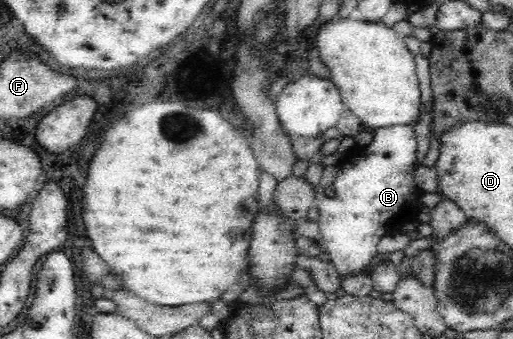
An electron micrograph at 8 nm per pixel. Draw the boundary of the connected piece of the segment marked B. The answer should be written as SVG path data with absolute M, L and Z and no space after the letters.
M412 124L391 125L372 131L373 139L369 145L357 146L354 152L346 155L339 164L339 173L331 183L332 192L315 186L313 206L319 209L318 225L325 242L324 251L329 255L340 278L357 273L368 273L373 258L378 253L377 244L387 235L387 228L396 225L404 230L417 223L417 211L421 207L414 172L417 167L418 143Z

